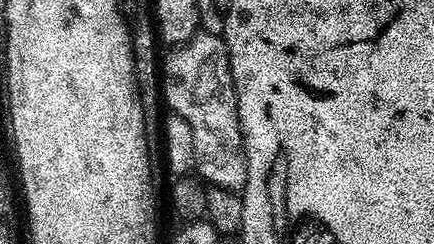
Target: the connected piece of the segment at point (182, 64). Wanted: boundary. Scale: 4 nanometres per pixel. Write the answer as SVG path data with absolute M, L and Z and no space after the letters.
M198 31L185 44L178 44L165 60L161 92L169 103L168 111L191 126L195 142L196 175L206 185L240 193L247 182L245 143L237 109L237 95L224 39L213 32Z

